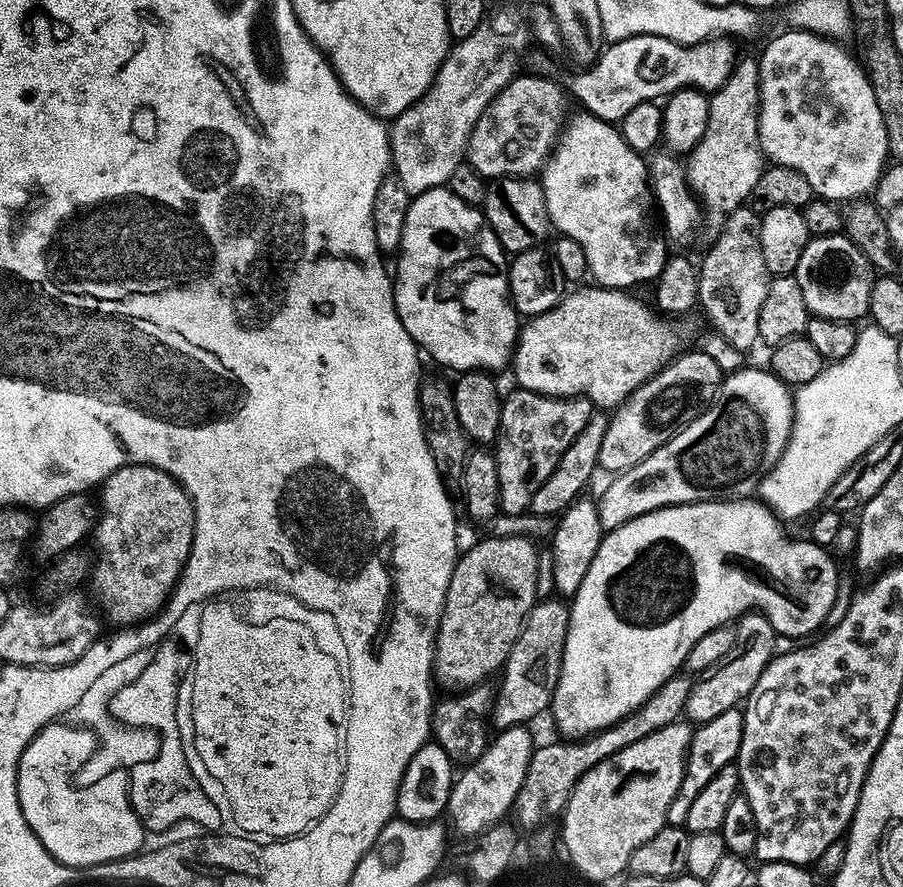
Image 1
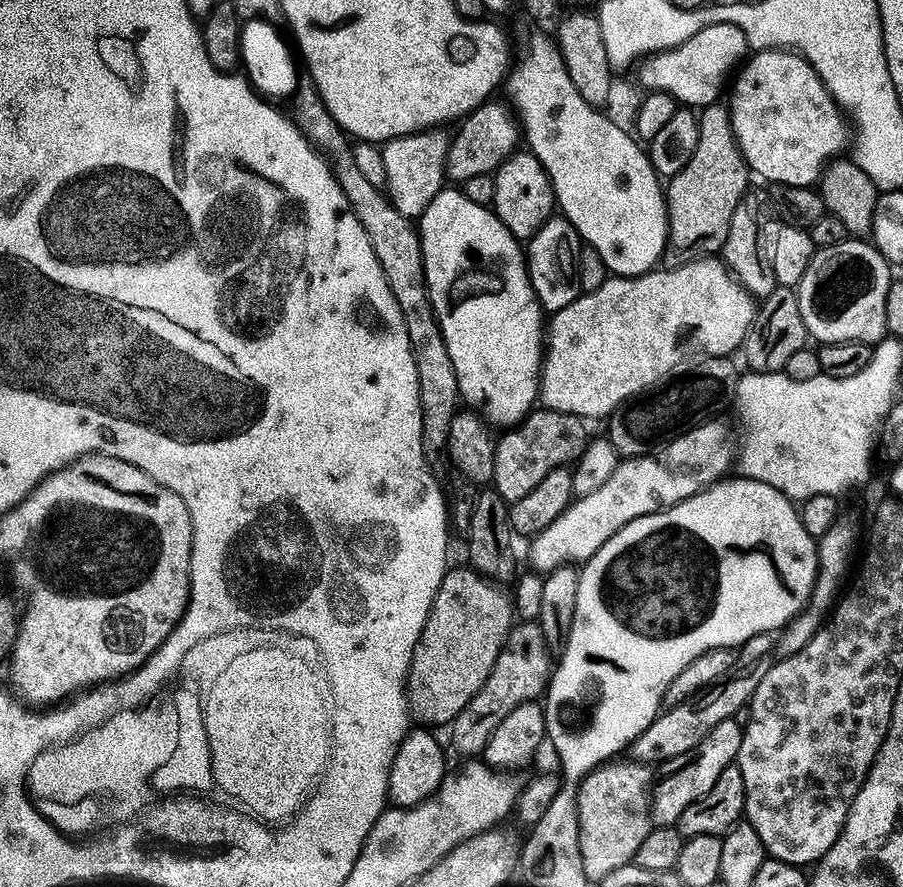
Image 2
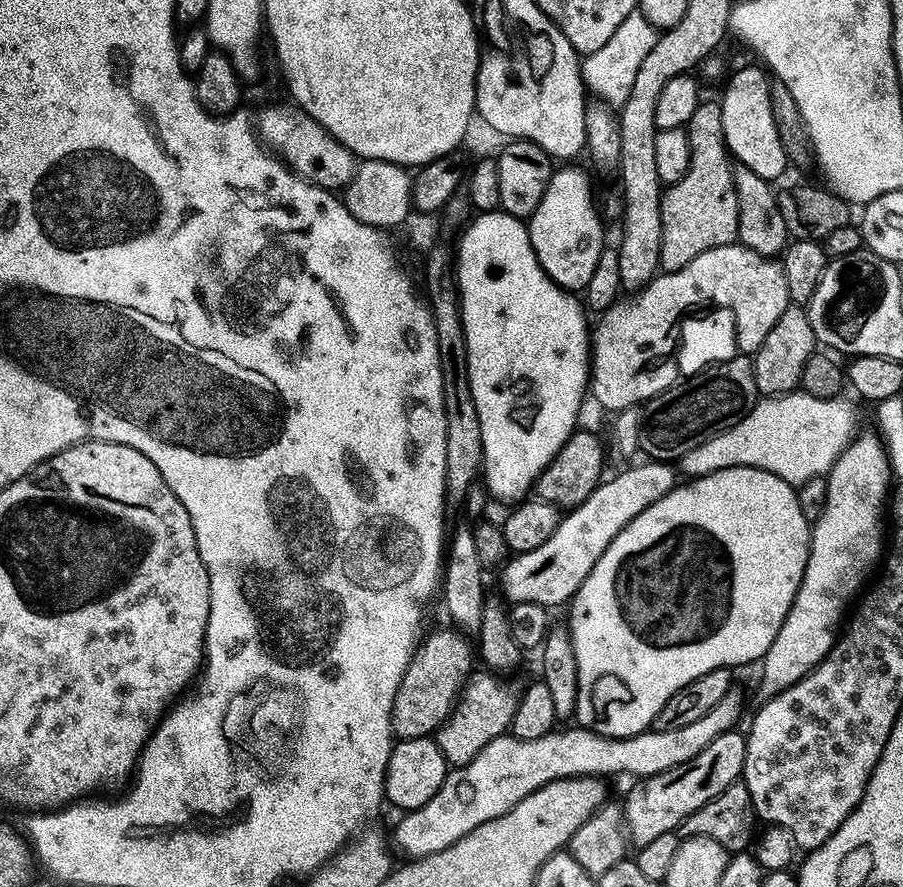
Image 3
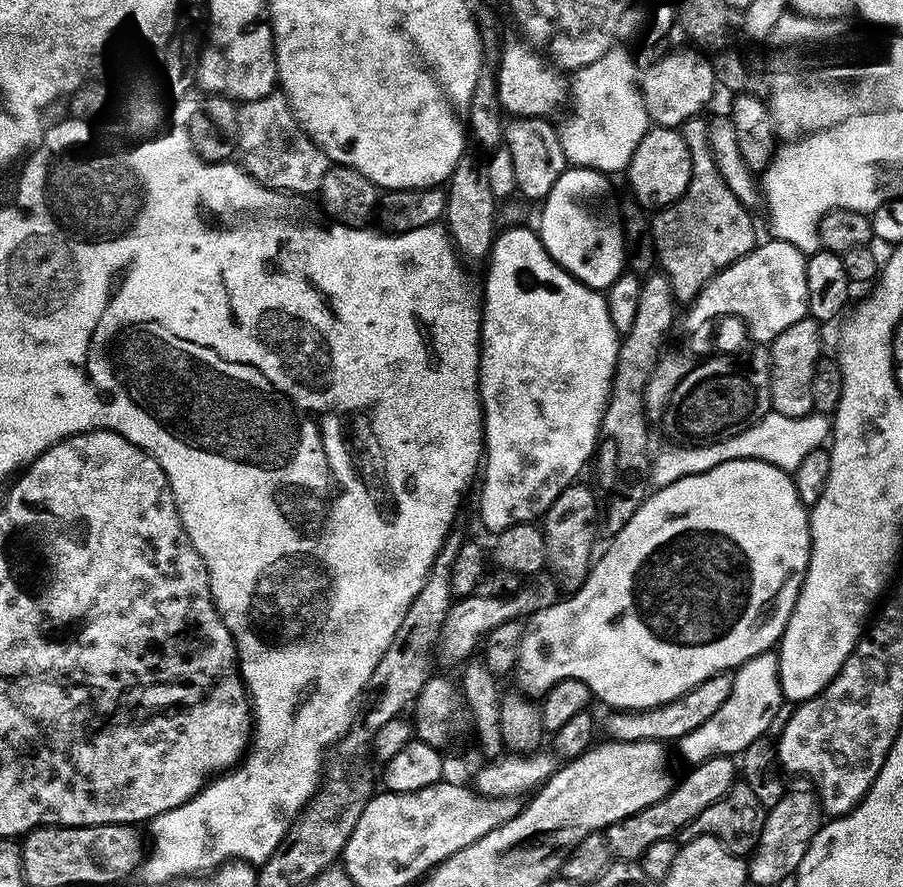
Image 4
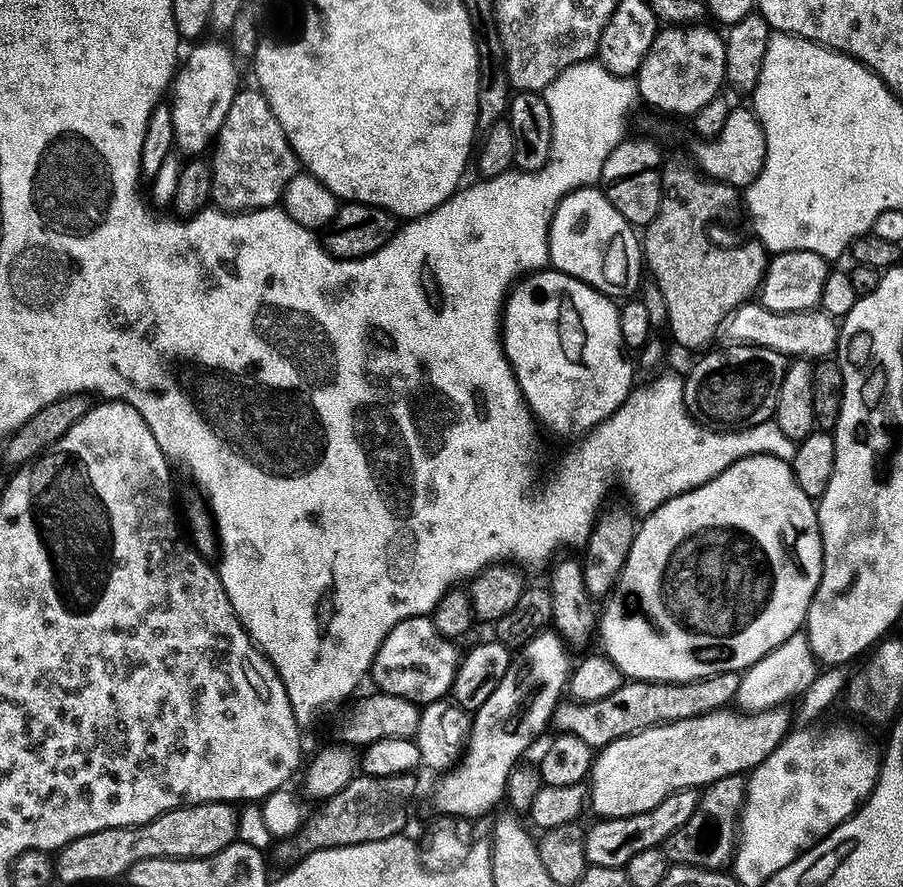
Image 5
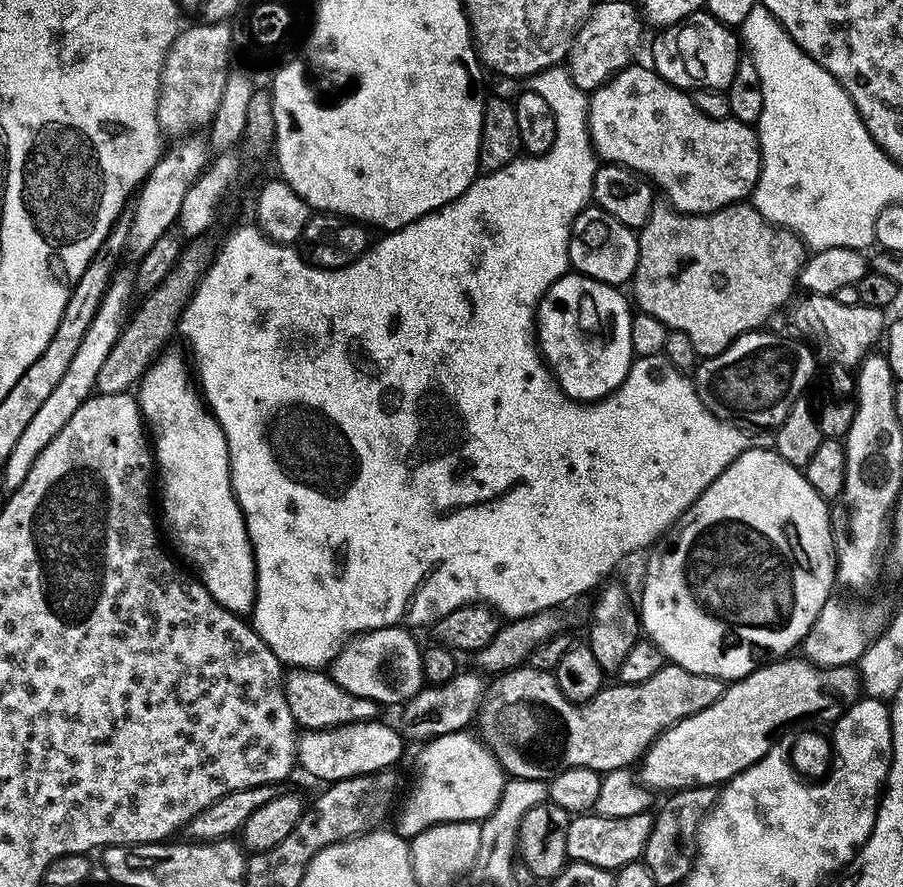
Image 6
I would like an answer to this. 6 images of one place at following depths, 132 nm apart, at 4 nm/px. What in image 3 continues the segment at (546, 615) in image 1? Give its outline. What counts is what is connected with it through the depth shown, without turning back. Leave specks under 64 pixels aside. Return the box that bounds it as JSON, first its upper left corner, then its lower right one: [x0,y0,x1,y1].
[436,670,522,768]

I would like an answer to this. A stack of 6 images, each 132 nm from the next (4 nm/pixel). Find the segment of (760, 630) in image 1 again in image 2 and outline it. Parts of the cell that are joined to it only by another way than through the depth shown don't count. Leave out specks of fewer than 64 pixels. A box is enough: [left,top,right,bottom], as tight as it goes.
[630,632,778,766]

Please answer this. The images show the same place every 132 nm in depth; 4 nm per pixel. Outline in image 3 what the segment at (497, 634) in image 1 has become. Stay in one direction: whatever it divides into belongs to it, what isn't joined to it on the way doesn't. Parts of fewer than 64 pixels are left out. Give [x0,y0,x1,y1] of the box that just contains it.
[392,627,474,741]

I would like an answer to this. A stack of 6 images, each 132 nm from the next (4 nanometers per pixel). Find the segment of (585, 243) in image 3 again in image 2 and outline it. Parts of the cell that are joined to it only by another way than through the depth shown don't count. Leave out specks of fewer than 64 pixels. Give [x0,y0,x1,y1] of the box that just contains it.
[526,214,582,314]

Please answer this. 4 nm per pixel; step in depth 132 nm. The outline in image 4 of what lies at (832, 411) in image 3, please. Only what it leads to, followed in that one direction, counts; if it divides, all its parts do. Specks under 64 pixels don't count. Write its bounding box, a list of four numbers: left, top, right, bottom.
[650,412,830,486]

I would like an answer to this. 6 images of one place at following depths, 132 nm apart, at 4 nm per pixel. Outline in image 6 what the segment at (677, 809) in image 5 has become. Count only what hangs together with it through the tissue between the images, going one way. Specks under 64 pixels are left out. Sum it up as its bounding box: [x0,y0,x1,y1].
[566,811,653,870]

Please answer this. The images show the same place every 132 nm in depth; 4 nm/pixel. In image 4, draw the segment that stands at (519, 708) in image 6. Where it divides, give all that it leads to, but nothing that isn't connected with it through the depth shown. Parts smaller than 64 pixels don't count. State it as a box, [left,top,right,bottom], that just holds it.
[602,671,732,742]

